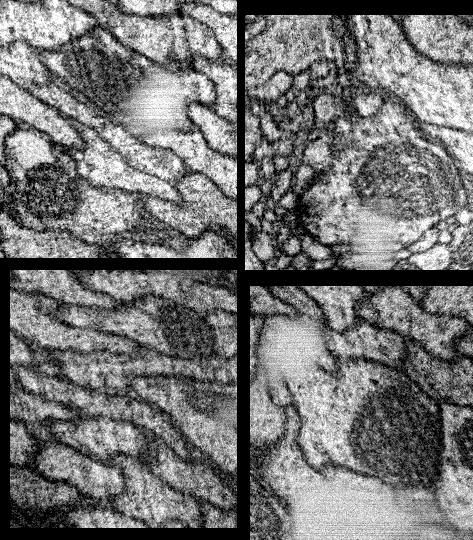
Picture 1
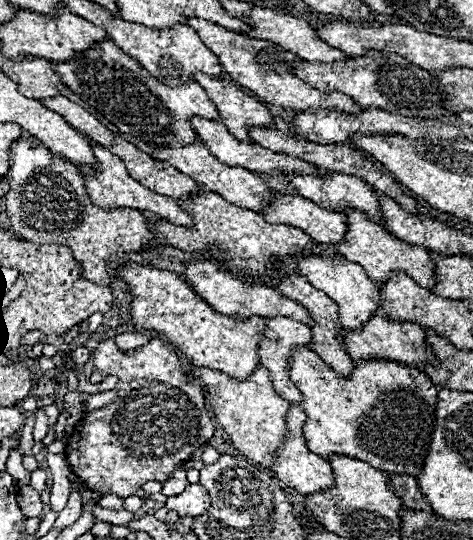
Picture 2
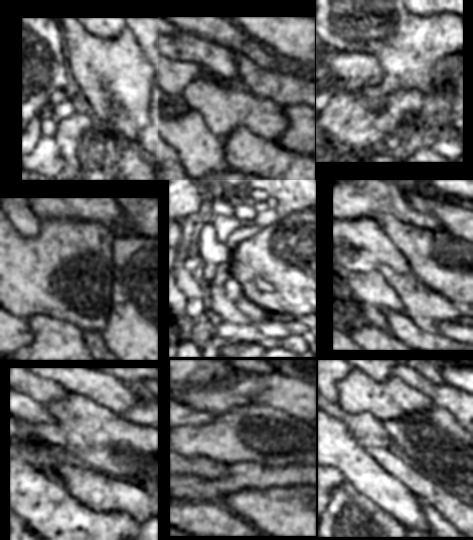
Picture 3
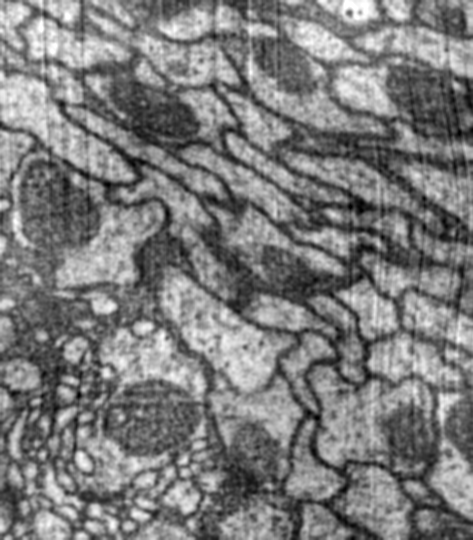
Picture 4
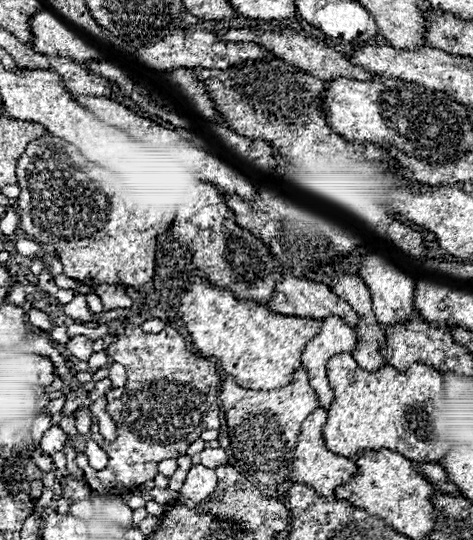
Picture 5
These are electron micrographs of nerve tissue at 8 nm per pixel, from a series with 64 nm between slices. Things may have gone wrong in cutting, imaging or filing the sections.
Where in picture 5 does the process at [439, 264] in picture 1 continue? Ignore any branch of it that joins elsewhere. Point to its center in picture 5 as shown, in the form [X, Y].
[200, 482]

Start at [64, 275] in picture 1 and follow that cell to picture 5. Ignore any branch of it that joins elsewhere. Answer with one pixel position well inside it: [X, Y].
[323, 62]

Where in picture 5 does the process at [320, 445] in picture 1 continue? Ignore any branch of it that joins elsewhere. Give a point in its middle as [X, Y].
[409, 410]

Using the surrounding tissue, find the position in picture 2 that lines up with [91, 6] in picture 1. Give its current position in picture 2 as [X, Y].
[91, 11]

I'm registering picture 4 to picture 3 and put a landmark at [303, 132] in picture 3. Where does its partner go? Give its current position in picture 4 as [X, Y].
[467, 287]

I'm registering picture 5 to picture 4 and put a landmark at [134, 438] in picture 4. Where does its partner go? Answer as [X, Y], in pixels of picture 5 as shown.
[149, 433]

